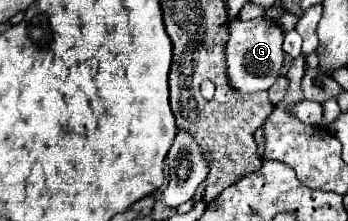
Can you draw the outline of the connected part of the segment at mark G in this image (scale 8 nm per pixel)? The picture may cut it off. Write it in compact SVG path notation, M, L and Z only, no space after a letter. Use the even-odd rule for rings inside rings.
M256 17L252 21L230 21L230 39L226 45L226 65L228 79L242 93L264 91L274 85L278 79L284 51L282 51L282 29L276 23L270 23L264 17Z

